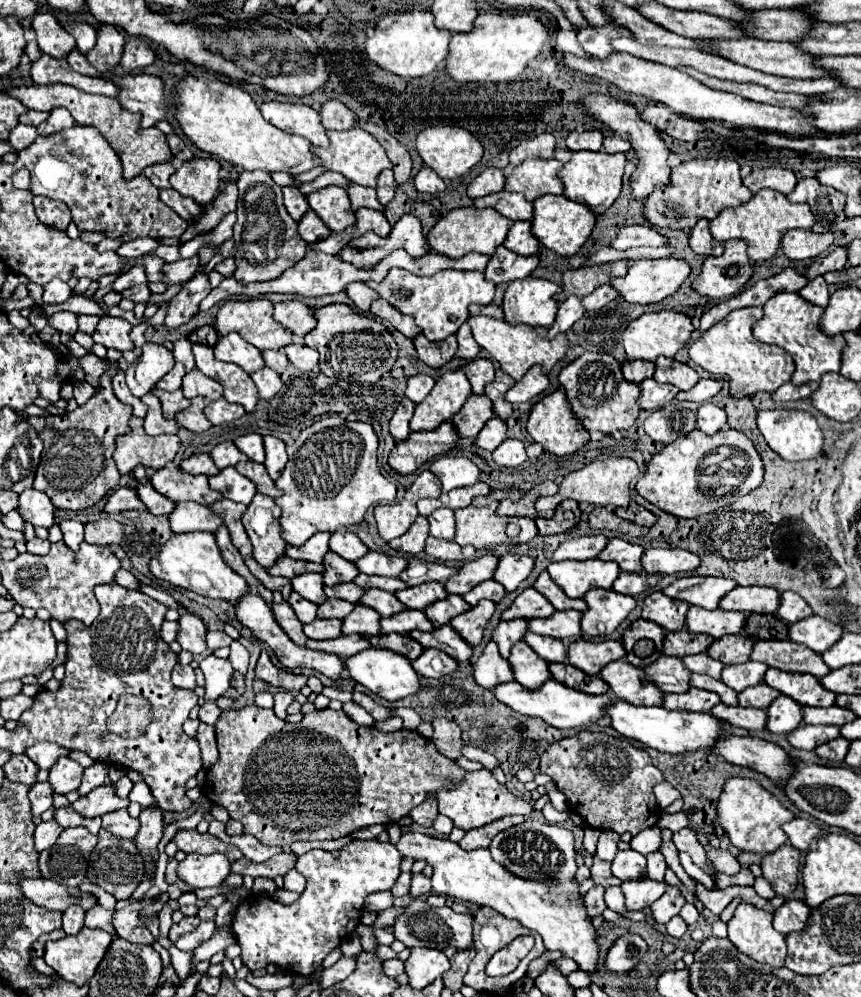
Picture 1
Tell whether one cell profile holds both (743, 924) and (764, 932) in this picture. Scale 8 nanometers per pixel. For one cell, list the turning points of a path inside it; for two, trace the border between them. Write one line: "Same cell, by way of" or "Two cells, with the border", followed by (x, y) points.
Same cell, by way of (754, 930)

